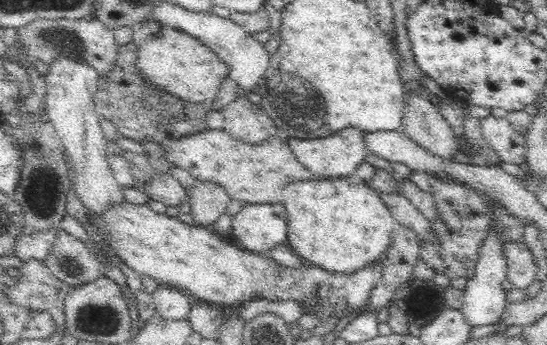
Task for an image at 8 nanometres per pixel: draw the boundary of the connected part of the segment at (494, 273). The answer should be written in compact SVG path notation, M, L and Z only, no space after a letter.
M490 234L484 239L479 250L480 258L475 266L472 278L466 282L464 288L464 299L461 308L462 315L470 328L475 326L488 326L500 322L506 306L504 289L500 283L506 279L506 259L502 255L502 244L494 235Z

